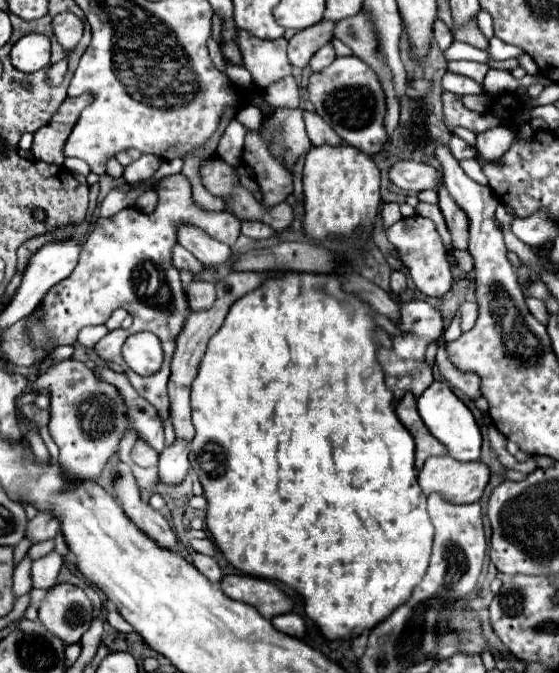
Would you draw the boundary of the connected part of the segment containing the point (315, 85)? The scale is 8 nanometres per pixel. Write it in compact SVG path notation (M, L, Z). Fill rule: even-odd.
M355 55L337 57L329 67L311 75L307 91L315 113L321 115L347 145L369 155L375 155L383 149L381 145L387 139L385 91L381 87L381 81L377 79L377 73L369 65L365 65L365 61Z

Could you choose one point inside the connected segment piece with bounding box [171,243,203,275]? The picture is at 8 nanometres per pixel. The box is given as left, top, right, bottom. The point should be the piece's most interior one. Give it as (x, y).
(182, 259)

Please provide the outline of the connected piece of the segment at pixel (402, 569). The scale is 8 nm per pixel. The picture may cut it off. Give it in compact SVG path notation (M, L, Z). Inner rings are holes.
M275 271L275 275L233 303L221 329L207 345L191 387L192 423L197 433L191 441L189 461L199 475L209 503L205 519L207 531L213 535L217 549L227 557L227 561L243 573L277 579L293 587L305 599L307 617L317 623L327 639L355 639L365 629L375 627L379 621L389 617L397 605L403 605L409 599L409 593L413 593L417 581L425 575L431 557L433 525L427 515L423 491L417 483L417 469L413 463L415 441L391 407L393 393L387 389L383 369L377 361L377 347L391 347L391 339L387 331L373 321L371 307L353 293L345 293L339 281L343 273Z

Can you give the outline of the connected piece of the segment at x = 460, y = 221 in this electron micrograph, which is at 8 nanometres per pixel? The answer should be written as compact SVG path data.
M443 183L439 185L437 193L439 193L439 209L443 211L447 227L453 235L455 249L467 249L467 245L469 245L469 219L467 219L465 211L451 199L451 195Z

